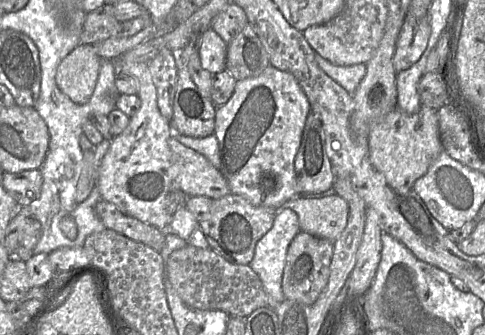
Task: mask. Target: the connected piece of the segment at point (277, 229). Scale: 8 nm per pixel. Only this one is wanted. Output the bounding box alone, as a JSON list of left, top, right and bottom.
[249,209,300,303]

